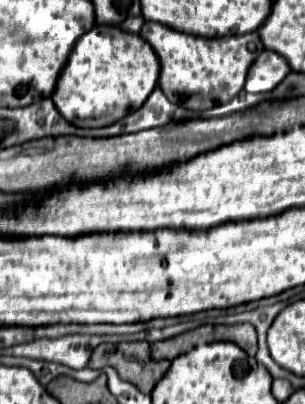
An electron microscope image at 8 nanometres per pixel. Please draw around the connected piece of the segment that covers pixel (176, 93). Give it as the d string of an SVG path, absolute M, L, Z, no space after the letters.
M144 22L140 36L154 48L160 58L162 72L158 86L164 90L170 102L188 110L208 110L236 98L244 90L248 70L262 50L262 40L256 32L242 36L204 38L178 32L158 22Z

